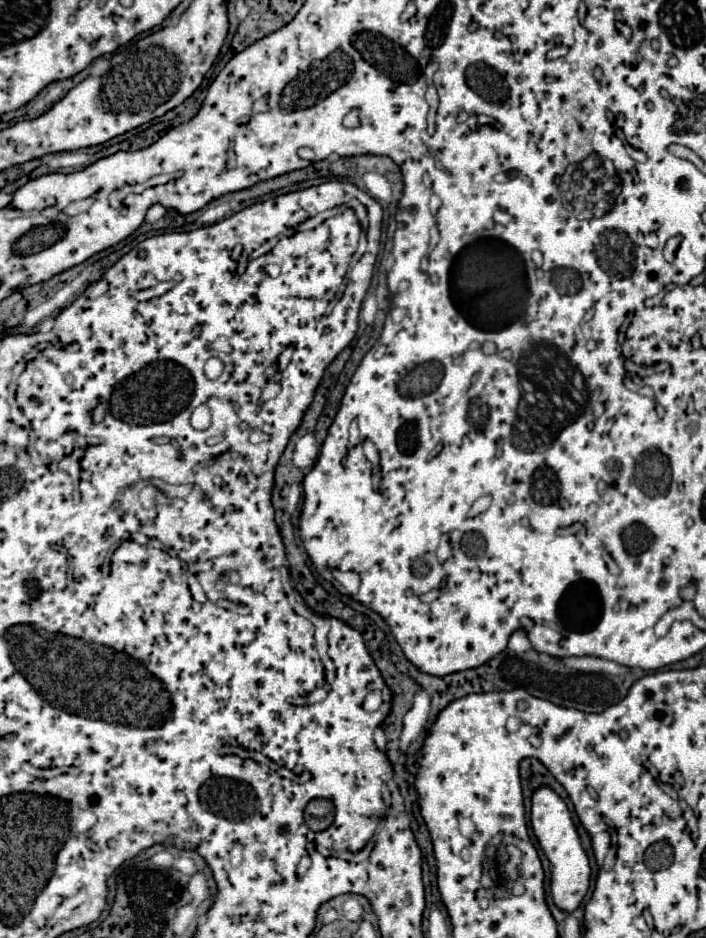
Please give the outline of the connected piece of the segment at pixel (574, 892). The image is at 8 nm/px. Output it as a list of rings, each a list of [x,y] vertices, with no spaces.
[[[539,788],[533,794],[531,826],[533,826],[533,832],[539,840],[539,846],[543,848],[545,856],[553,864],[553,872],[551,872],[553,902],[561,910],[573,912],[581,904],[581,900],[585,898],[585,894],[589,890],[591,866],[589,866],[589,858],[581,846],[581,840],[579,840],[579,834],[577,834],[575,824],[571,820],[571,814],[567,810],[567,804],[551,788]]]

